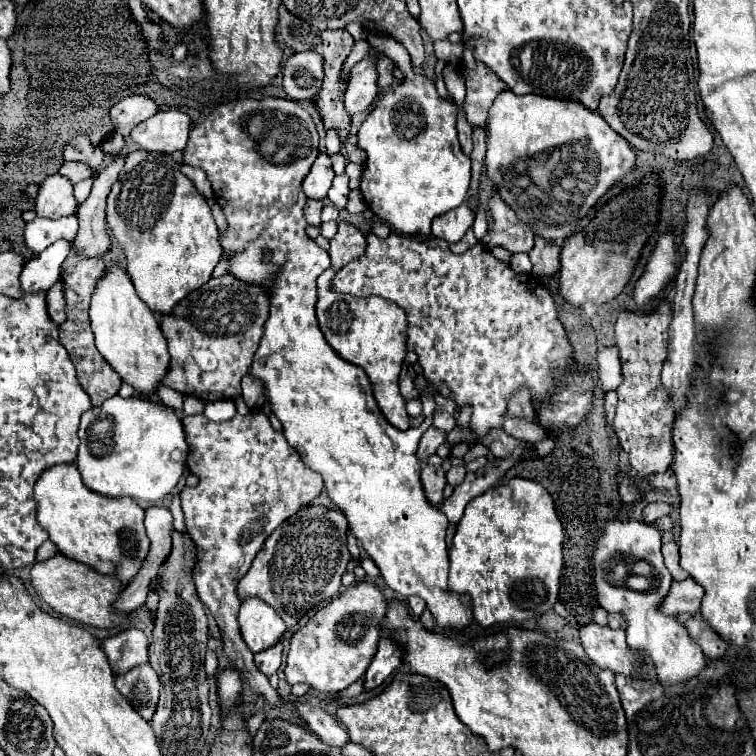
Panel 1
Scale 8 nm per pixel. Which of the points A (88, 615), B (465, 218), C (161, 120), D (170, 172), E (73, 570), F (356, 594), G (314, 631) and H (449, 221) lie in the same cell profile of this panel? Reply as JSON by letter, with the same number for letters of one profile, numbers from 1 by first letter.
{"A":1,"B":2,"C":3,"D":4,"E":1,"F":5,"G":5,"H":2}

